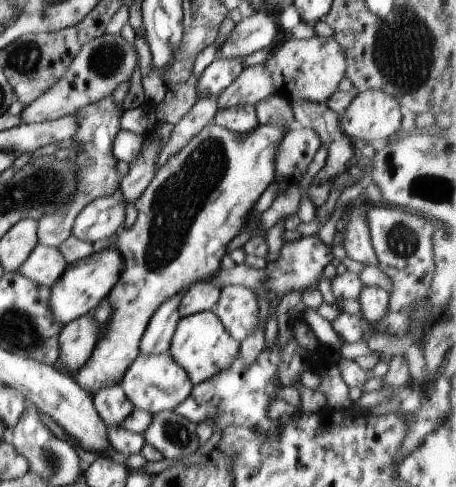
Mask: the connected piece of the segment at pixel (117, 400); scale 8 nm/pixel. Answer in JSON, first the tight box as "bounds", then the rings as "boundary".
{"bounds":[92,384,134,426],"boundary":[[[120,384],[96,391],[92,399],[100,419],[107,426],[121,426],[134,409]]]}

